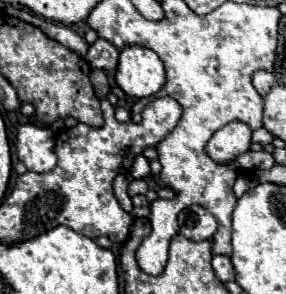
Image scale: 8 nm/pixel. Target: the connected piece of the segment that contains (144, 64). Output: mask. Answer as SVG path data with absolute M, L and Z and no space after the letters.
M124 47L116 67L116 83L130 97L152 97L166 83L164 65L148 47Z

